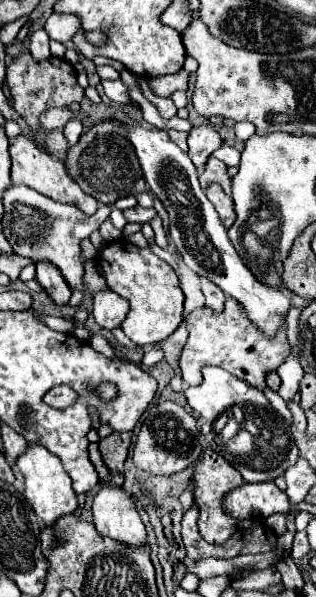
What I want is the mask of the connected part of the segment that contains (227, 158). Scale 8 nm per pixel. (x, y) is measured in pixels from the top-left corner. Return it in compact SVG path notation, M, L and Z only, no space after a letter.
M222 145L222 147L216 149L212 155L214 155L216 159L224 161L226 167L238 167L238 163L240 163L240 153L238 153L234 147L230 147L230 145Z

